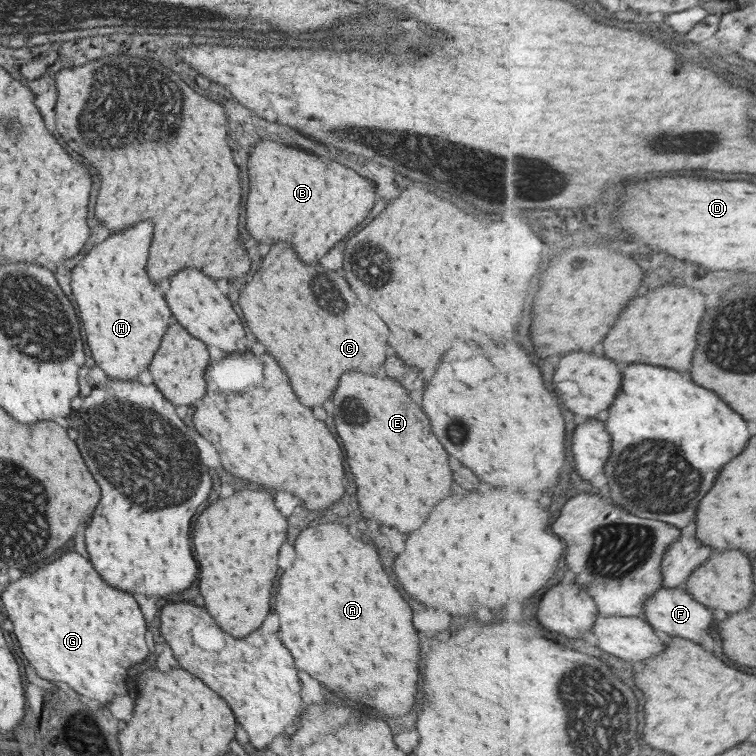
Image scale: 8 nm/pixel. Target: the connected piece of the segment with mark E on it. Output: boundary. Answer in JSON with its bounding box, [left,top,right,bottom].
[334,372,452,532]

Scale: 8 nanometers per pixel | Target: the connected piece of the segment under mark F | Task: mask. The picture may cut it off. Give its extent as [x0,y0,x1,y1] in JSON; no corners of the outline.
[646,586,714,642]

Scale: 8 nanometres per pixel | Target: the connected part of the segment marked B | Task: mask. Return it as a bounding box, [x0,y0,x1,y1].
[246,142,377,264]

